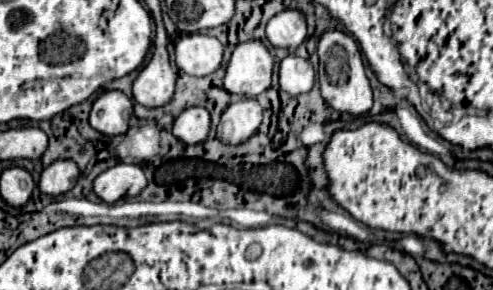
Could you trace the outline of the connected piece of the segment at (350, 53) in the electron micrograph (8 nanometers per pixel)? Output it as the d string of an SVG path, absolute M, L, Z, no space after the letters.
M325 30L317 42L317 54L319 54L319 84L325 102L339 112L349 112L355 116L367 112L373 104L373 94L355 40L343 30Z

